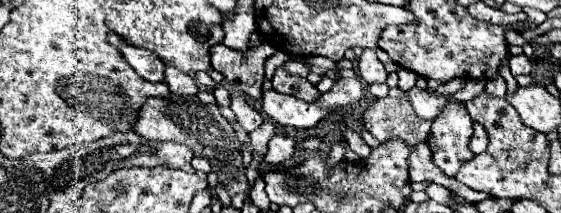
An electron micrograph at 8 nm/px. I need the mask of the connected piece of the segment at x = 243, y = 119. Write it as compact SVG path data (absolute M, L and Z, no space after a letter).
M230 90L230 94L232 94L230 108L234 110L234 114L236 114L236 118L238 118L238 124L240 124L248 134L250 134L252 130L260 128L262 122L264 122L262 114L256 112L256 110L246 102L246 98L244 98L242 92L238 92L238 90Z

